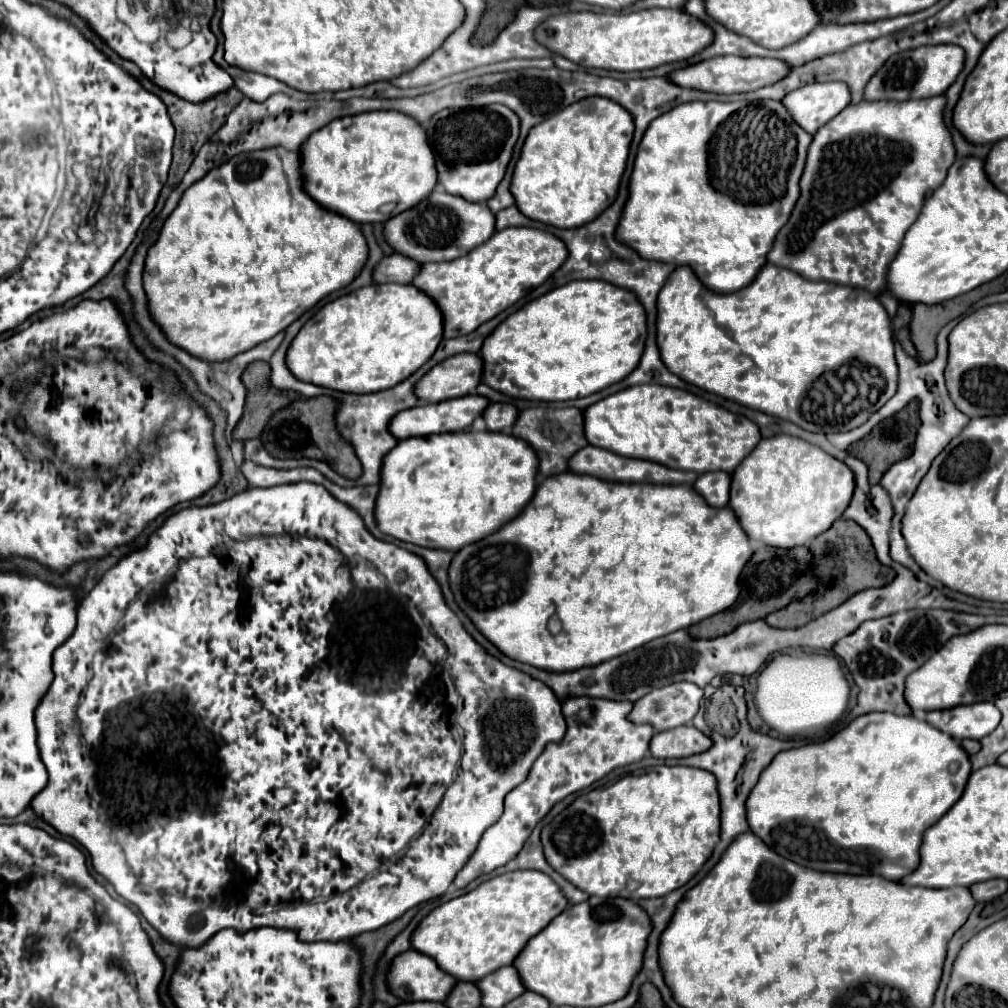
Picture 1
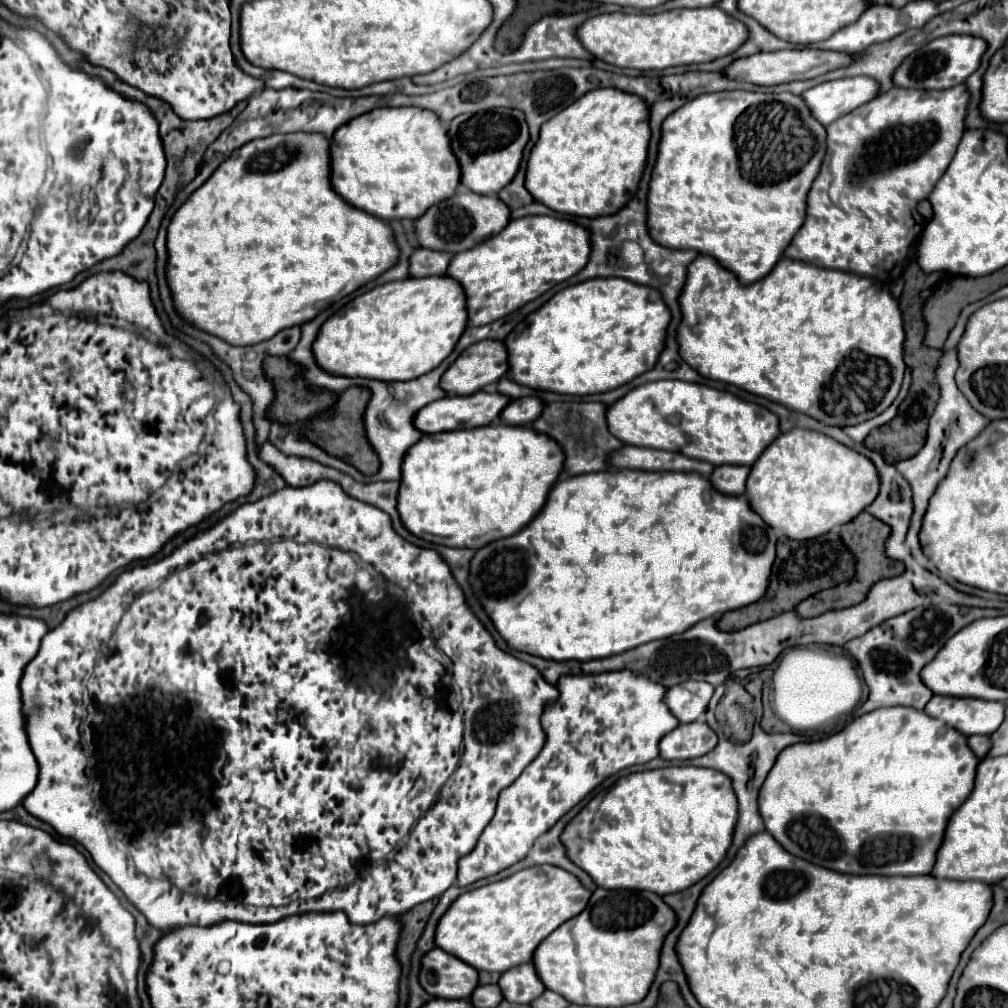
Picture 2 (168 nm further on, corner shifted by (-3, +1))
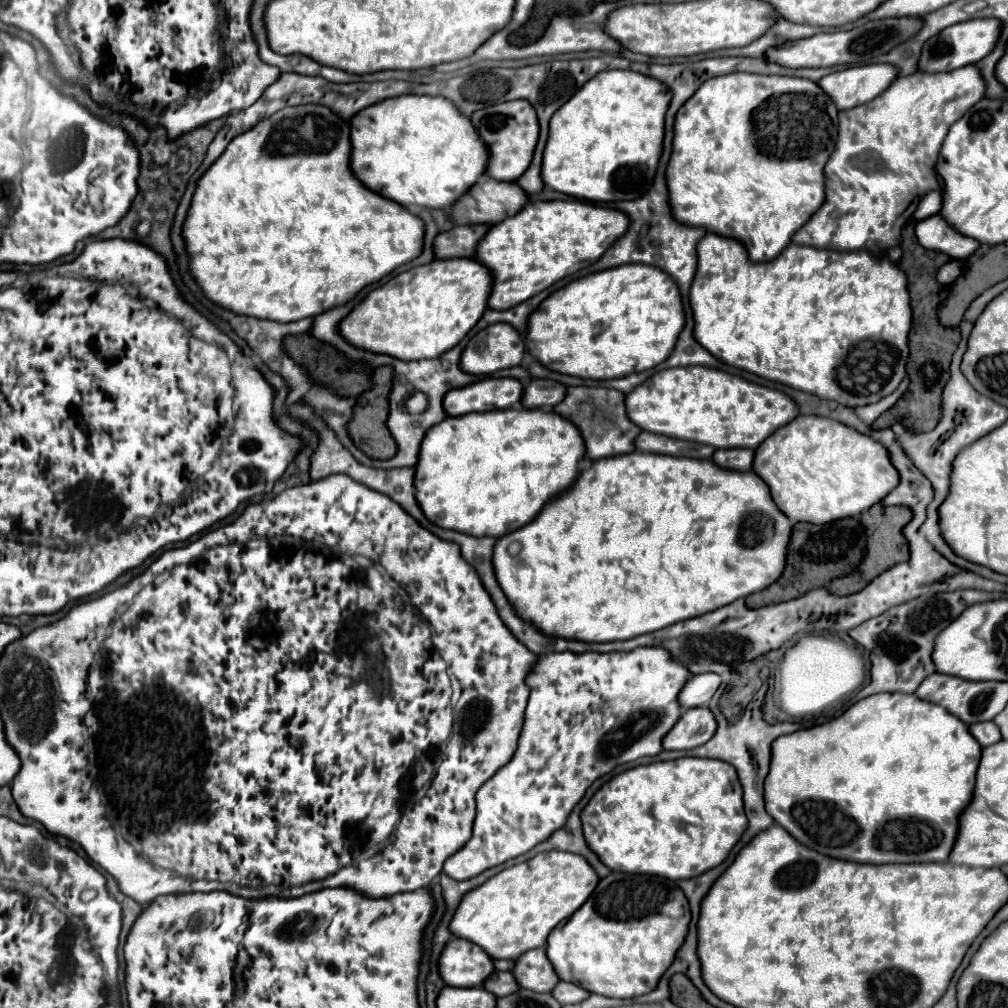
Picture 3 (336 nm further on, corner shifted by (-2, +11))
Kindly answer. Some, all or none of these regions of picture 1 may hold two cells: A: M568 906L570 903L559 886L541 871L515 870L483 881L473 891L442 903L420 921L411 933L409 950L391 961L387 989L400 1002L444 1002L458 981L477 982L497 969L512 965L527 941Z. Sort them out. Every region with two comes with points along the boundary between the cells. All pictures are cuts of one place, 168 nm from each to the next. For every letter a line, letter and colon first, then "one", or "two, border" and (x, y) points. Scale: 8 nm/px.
A: two, border (410, 948), (414, 948), (429, 956), (440, 968), (457, 981)

